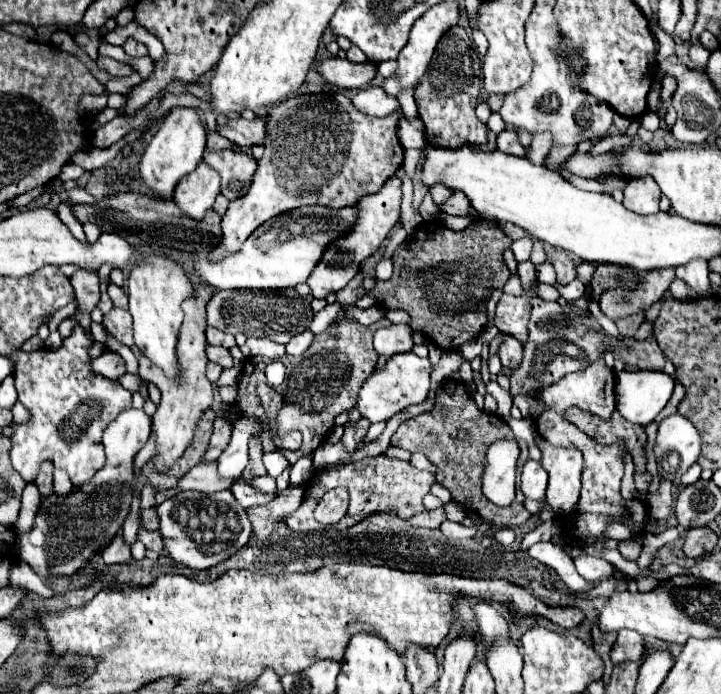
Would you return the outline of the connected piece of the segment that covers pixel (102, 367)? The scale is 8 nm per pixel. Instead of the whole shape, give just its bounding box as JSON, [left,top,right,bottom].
[90,352,126,380]

